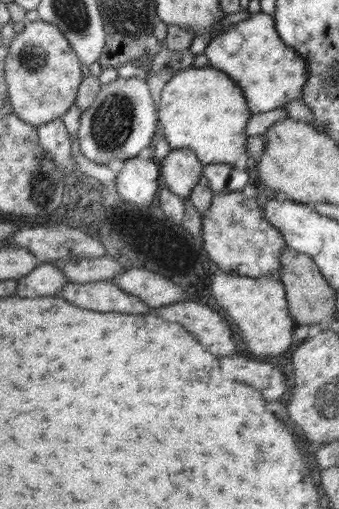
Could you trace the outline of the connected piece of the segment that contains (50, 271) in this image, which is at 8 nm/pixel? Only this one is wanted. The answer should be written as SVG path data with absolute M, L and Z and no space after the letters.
M42 263L17 281L17 296L43 298L58 296L68 280L60 268L51 263Z

